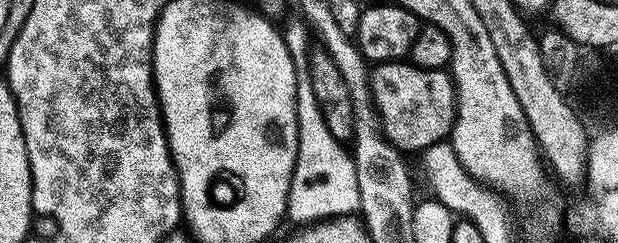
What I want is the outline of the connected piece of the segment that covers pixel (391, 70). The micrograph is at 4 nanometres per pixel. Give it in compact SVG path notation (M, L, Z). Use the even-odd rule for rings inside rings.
M406 61L379 63L370 73L370 93L374 97L374 106L382 117L382 132L386 135L386 140L399 151L425 153L453 136L454 123L458 119L458 92L453 78L445 70L426 71Z

